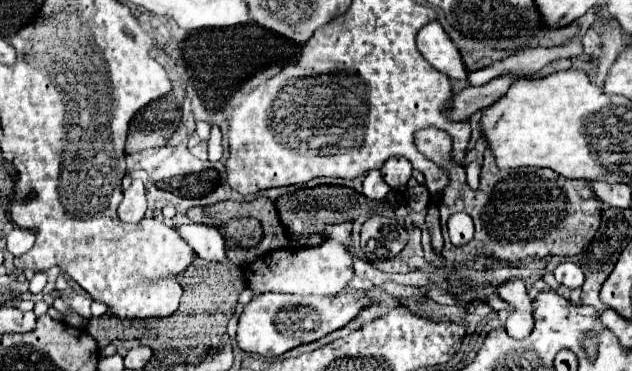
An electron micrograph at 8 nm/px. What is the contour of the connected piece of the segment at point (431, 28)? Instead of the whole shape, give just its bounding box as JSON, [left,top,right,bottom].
[416,21,470,79]

